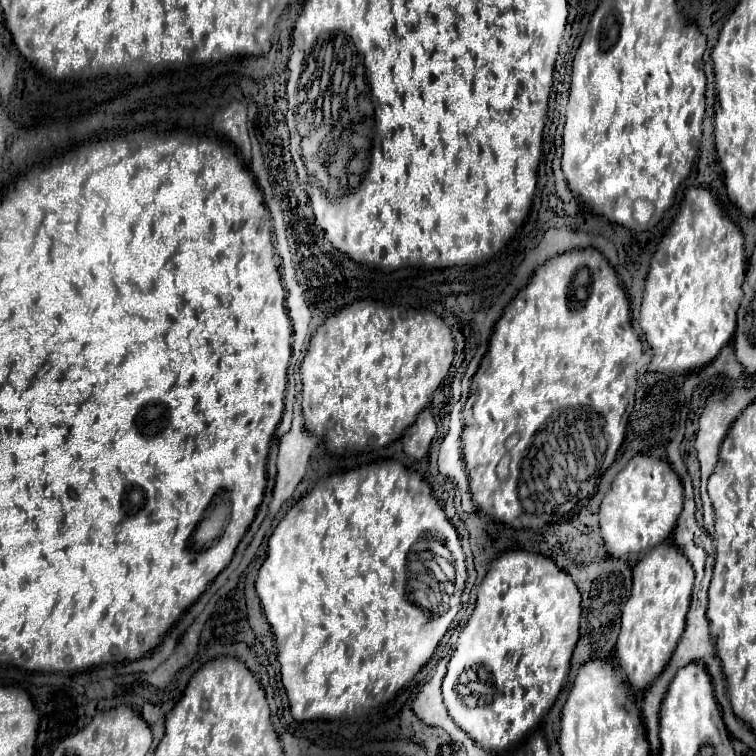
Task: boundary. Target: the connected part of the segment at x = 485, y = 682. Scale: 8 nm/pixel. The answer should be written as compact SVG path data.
M525 550L500 554L484 576L478 590L476 610L460 632L442 682L442 694L450 718L484 750L490 750L492 754L510 750L538 726L556 702L570 672L570 658L580 636L580 614L580 592L574 580L550 558Z

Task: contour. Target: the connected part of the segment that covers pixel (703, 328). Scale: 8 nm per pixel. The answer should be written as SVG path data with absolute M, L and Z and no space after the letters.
M690 188L682 200L680 212L658 244L646 276L646 288L640 310L640 326L646 342L652 348L648 372L688 374L706 368L724 346L728 346L736 332L736 312L742 300L742 282L746 272L744 236L740 228L724 216L714 196L706 188Z

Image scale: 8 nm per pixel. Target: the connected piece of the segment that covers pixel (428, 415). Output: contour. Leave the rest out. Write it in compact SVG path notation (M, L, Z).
M426 408L418 416L418 422L404 432L404 452L414 460L422 460L428 454L434 436L436 436L436 422L432 410Z

